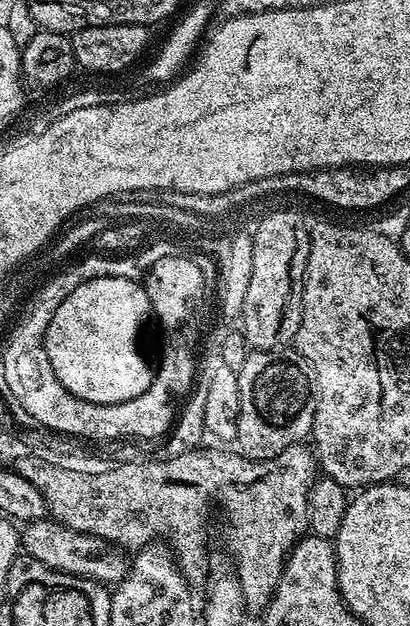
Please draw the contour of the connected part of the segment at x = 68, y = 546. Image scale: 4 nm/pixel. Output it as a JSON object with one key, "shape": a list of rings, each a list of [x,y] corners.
{"shape":[[[51,517],[39,519],[23,528],[22,551],[52,571],[92,579],[105,585],[122,583],[130,574],[129,556],[121,548],[88,533],[78,533]]]}

